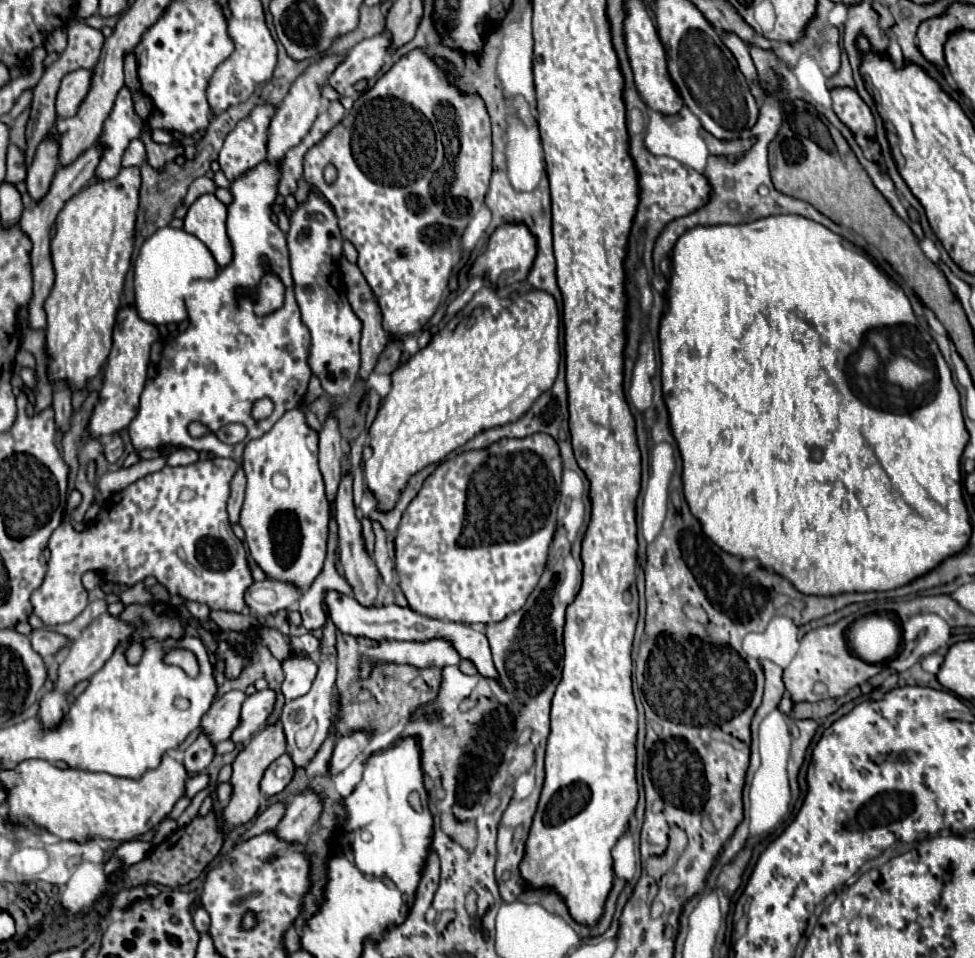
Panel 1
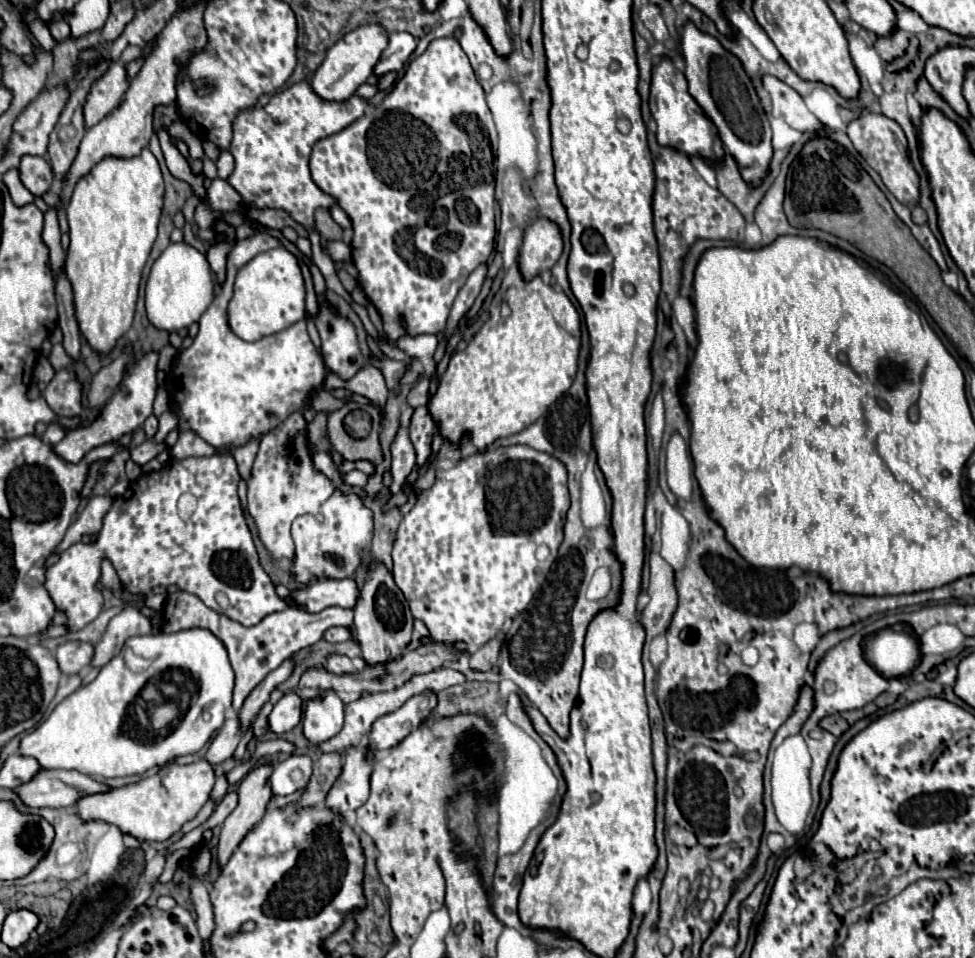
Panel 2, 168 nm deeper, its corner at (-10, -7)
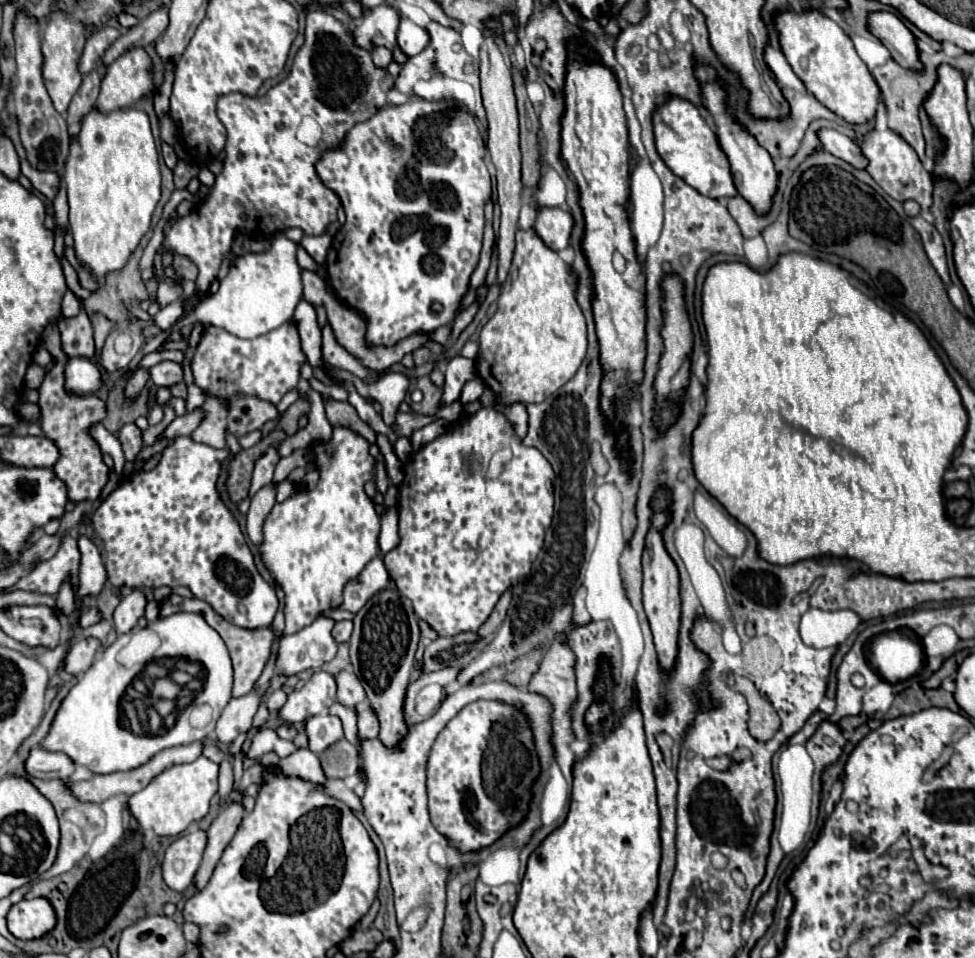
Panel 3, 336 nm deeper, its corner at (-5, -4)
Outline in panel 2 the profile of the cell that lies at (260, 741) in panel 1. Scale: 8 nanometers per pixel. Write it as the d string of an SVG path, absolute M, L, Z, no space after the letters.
M256 766L248 772L238 788L238 806L224 820L218 840L218 866L224 866L228 858L234 854L242 838L262 820L266 812L266 804L272 798L270 790L270 774L272 766Z

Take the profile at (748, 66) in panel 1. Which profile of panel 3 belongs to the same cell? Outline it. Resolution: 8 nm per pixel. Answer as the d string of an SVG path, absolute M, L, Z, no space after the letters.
M819 129L817 137L819 137L823 149L833 153L835 157L841 157L843 161L851 163L857 169L865 169L865 157L861 157L861 149L857 147L857 143L853 139L849 139L847 135L843 135L835 129Z

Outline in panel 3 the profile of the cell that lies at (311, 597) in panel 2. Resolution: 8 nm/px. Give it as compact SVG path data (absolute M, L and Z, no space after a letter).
M375 557L373 561L369 561L369 565L361 571L357 579L347 581L343 589L343 603L339 605L339 609L357 613L357 609L361 609L361 605L365 605L365 601L373 597L373 593L385 589L387 583L389 583L389 573L383 561Z

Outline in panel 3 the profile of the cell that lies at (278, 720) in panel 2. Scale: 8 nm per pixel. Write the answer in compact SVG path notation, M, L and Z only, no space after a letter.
M315 671L313 677L301 687L287 695L287 703L277 711L277 717L285 723L299 723L311 715L327 713L335 695L333 675Z

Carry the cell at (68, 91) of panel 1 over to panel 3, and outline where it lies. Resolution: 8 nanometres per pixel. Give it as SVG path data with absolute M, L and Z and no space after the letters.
M131 49L129 53L123 53L107 67L95 109L99 113L111 113L141 101L155 87L149 69L151 59L143 49Z

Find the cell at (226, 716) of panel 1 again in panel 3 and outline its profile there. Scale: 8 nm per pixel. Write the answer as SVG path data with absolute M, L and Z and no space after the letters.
M319 617L299 633L285 635L279 643L275 673L291 677L305 669L319 669L325 661L331 661L337 653L337 643L331 637L333 625L335 621Z

